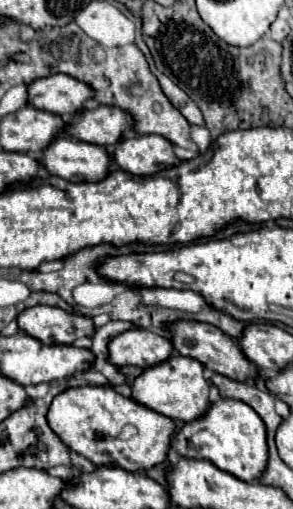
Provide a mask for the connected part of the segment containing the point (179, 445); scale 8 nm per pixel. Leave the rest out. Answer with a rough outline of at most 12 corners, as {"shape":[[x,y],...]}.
{"shape":[[224,399],[172,449],[246,481],[268,463],[266,425]]}

